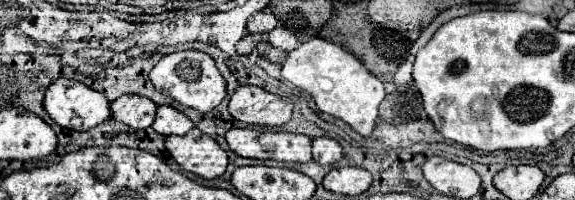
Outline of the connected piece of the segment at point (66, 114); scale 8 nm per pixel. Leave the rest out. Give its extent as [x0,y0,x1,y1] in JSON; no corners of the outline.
[42,78,110,130]

